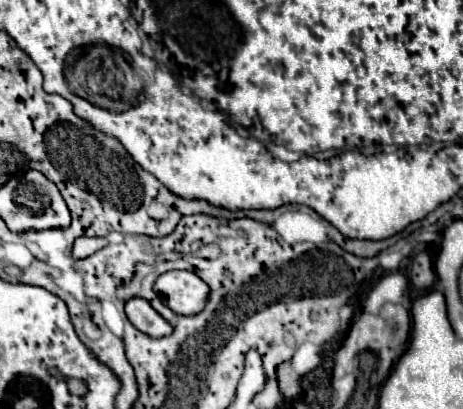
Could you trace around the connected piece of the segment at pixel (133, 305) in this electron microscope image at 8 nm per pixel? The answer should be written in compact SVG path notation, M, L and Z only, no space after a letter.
M130 299L126 303L126 315L138 331L150 337L164 337L172 333L172 327L150 307L146 299Z

